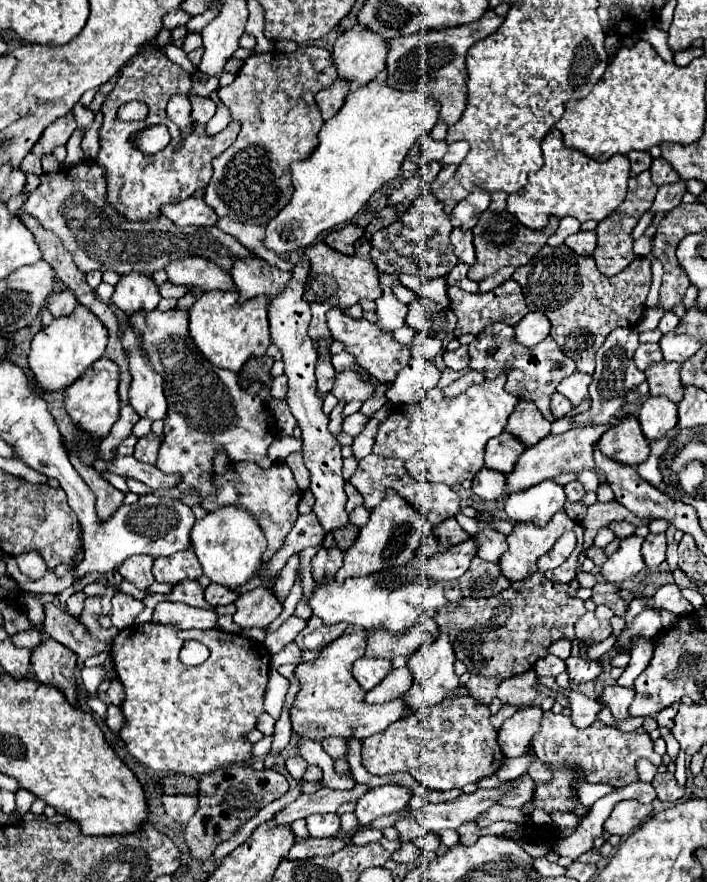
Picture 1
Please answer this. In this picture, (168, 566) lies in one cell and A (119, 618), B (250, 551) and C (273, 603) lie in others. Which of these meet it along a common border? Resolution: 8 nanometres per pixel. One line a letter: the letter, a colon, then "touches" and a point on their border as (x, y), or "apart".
A: apart
B: touches (197, 557)
C: apart

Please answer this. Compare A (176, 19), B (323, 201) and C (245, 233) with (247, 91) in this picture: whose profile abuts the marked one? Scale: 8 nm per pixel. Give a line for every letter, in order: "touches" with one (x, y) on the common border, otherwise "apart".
A: apart
B: touches (290, 174)
C: touches (241, 222)

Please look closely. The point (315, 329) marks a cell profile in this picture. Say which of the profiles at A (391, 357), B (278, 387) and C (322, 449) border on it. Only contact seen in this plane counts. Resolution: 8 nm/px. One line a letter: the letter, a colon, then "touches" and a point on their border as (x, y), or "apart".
A: touches (326, 322)
B: apart
C: touches (309, 324)

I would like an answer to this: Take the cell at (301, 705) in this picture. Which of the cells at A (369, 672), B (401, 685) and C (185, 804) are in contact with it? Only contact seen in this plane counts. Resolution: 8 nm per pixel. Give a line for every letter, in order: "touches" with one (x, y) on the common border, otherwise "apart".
A: touches (353, 674)
B: touches (379, 702)
C: apart

